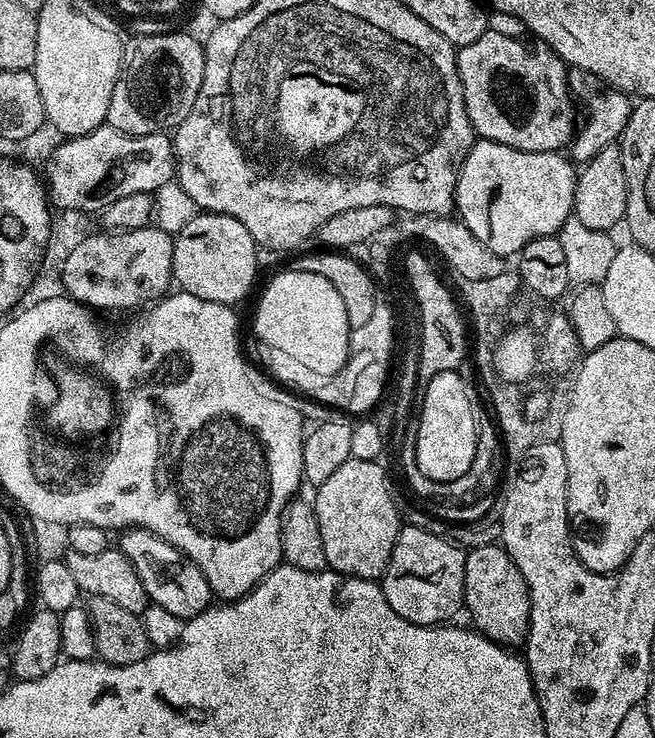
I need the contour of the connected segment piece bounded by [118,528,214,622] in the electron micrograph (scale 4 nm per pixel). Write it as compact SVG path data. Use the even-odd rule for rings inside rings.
M125 528L119 536L120 552L130 560L134 570L138 570L138 578L142 578L142 586L146 586L146 594L155 607L167 610L182 622L213 607L214 597L210 582L206 582L206 574L198 570L194 561L170 546L166 538L158 538L158 534L145 528Z

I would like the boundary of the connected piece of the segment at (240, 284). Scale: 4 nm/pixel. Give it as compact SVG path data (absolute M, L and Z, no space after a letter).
M201 211L175 233L172 242L172 279L181 292L189 292L210 302L236 306L256 280L256 252L256 239L250 230L246 230L246 226L242 226L242 222L238 222L238 218L230 218L221 212Z

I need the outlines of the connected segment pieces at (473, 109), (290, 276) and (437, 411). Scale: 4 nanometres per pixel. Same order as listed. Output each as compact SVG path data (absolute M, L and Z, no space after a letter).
M486 31L482 38L457 51L456 65L466 114L472 123L473 133L481 140L493 140L523 152L560 152L571 145L578 127L578 108L568 88L568 68L548 45L539 42L527 44L525 40Z
M280 272L265 286L256 304L257 338L317 378L327 378L342 370L349 357L349 331L342 297L318 274Z
M459 371L434 374L422 391L424 401L419 401L420 421L416 424L416 457L418 470L431 480L449 484L454 478L462 478L470 470L476 453L476 414L468 397L468 384Z

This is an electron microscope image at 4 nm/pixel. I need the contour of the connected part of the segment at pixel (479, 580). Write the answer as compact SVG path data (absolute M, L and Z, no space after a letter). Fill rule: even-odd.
M499 543L467 549L464 561L464 608L472 615L471 623L475 631L481 632L495 644L523 645L530 622L530 594L526 578L522 578L522 570L514 566L510 554Z

